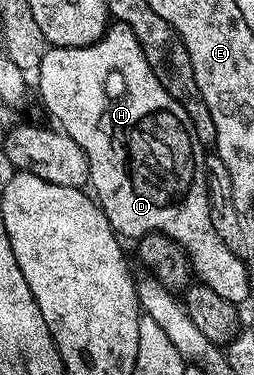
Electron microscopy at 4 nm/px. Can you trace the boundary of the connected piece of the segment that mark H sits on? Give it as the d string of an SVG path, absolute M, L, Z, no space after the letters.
M114 21L101 38L89 46L59 46L50 49L43 56L41 67L35 71L35 78L42 104L53 113L54 120L61 125L58 127L68 138L75 140L75 144L79 144L79 148L85 153L89 165L88 185L94 195L107 188L123 186L185 186L185 170L193 170L193 154L185 154L185 146L199 144L199 136L195 136L195 128L191 128L191 120L184 108L169 95L163 84L159 84L159 80L155 80L155 72L151 72L151 64L147 64L139 40L135 40L135 32L131 32L131 28L127 28L122 22Z

